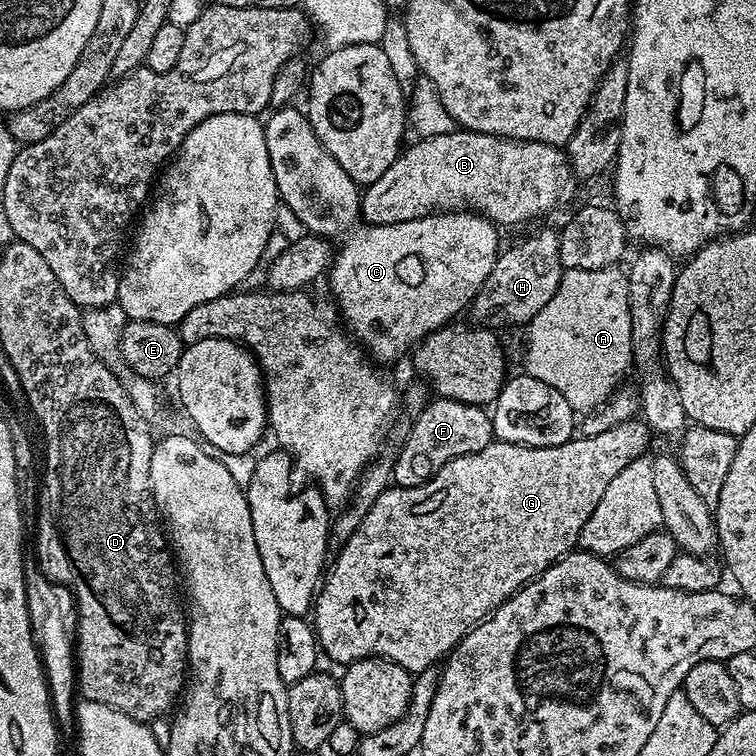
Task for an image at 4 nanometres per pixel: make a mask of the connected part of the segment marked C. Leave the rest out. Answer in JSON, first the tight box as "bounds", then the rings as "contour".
{"bounds":[264,106,502,366],"contour":[[[280,106],[275,109],[276,113],[273,114],[272,117],[269,118],[269,120],[266,120],[266,123],[264,124],[264,137],[266,138],[266,150],[270,154],[270,166],[272,167],[272,173],[274,174],[274,182],[276,183],[276,190],[279,196],[279,199],[282,201],[283,207],[284,204],[286,207],[289,208],[290,211],[293,212],[294,215],[297,216],[298,219],[301,220],[302,223],[305,224],[307,231],[309,233],[323,236],[325,238],[337,238],[336,236],[340,236],[340,244],[338,240],[338,247],[335,249],[334,252],[334,259],[332,262],[332,267],[330,269],[330,277],[332,276],[332,292],[331,295],[334,297],[334,303],[342,317],[343,323],[346,325],[347,331],[351,333],[353,337],[365,349],[370,350],[370,356],[373,361],[379,362],[381,365],[388,366],[388,363],[391,362],[391,360],[396,360],[399,358],[400,355],[405,352],[405,354],[411,353],[413,351],[413,348],[415,345],[419,344],[421,340],[424,339],[424,337],[429,336],[432,332],[437,332],[438,329],[443,328],[446,324],[451,324],[453,321],[457,319],[456,316],[459,314],[460,311],[467,309],[469,305],[471,305],[472,301],[475,300],[477,294],[482,290],[482,286],[486,282],[486,278],[490,274],[490,270],[494,270],[494,262],[496,261],[498,253],[501,251],[502,243],[500,244],[500,236],[498,233],[497,225],[493,224],[492,221],[487,220],[485,216],[480,215],[479,212],[469,212],[467,210],[461,210],[458,212],[437,212],[434,216],[423,216],[422,218],[414,218],[410,222],[394,222],[393,224],[365,224],[361,222],[362,217],[360,215],[360,198],[362,195],[361,189],[358,187],[357,184],[355,184],[352,179],[350,178],[350,174],[346,174],[346,170],[342,170],[342,166],[338,166],[338,162],[334,162],[334,158],[331,156],[330,153],[326,150],[326,146],[322,146],[322,142],[318,142],[318,134],[314,134],[314,130],[310,126],[310,122],[308,121],[307,115],[303,111],[300,112],[298,109],[296,109],[296,106]]]}

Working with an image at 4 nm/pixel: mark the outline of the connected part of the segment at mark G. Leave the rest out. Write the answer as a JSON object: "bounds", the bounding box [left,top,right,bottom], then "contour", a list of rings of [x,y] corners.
{"bounds":[314,418,654,674],"contour":[[[640,418],[627,420],[610,430],[602,430],[602,434],[593,436],[580,434],[558,446],[545,448],[528,448],[524,444],[511,444],[505,440],[493,439],[492,443],[486,446],[486,450],[478,450],[474,454],[462,454],[446,462],[446,466],[439,468],[422,486],[413,488],[390,486],[382,494],[378,494],[374,506],[370,506],[366,518],[362,518],[358,530],[350,534],[345,544],[339,545],[337,552],[340,553],[337,554],[336,561],[334,556],[316,593],[314,627],[321,653],[325,657],[329,656],[334,663],[340,664],[339,666],[347,666],[356,660],[369,658],[392,660],[413,674],[439,665],[475,624],[479,624],[485,616],[489,616],[499,604],[509,600],[518,589],[523,588],[535,576],[543,574],[554,561],[560,560],[577,547],[579,535],[582,534],[582,528],[592,514],[593,505],[605,494],[610,482],[623,474],[628,463],[634,462],[648,452],[646,450],[651,440],[654,440],[654,433]]]}

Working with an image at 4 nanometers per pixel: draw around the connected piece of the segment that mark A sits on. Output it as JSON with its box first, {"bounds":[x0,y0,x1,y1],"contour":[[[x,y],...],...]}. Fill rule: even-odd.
{"bounds":[524,266,633,414],"contour":[[[613,266],[603,270],[567,270],[554,298],[538,310],[526,332],[528,345],[524,348],[524,368],[532,375],[529,377],[537,384],[558,390],[577,413],[588,414],[599,408],[623,385],[620,383],[624,375],[633,367],[625,269]],[[572,284],[588,288],[584,296],[592,300],[592,312],[572,313],[576,308]]]}

